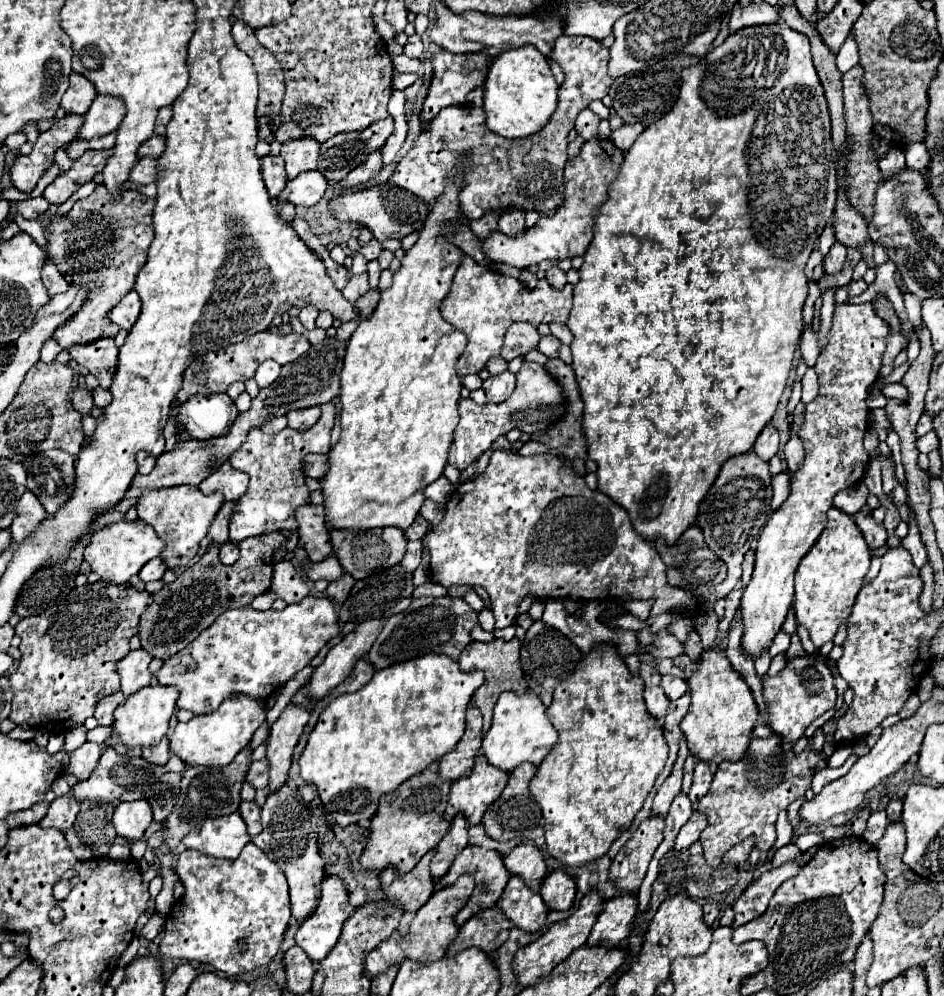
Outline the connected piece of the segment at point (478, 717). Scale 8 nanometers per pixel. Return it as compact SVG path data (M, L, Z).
M470 706L466 712L466 732L454 752L446 754L440 760L438 776L442 780L454 782L462 776L470 776L472 766L474 766L474 756L478 754L478 748L482 746L482 714Z

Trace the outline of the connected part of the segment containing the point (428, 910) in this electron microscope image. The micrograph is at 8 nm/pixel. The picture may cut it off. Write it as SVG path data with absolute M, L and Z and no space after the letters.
M462 876L454 886L434 892L432 898L416 912L416 916L410 924L410 932L406 936L398 936L394 932L388 940L382 942L382 946L378 946L378 948L374 948L374 952L370 952L370 956L366 958L366 976L370 980L374 980L382 972L386 972L390 966L402 964L402 960L406 960L406 958L414 960L418 964L430 964L430 962L442 958L446 954L446 948L450 946L450 942L458 936L454 916L462 908L462 904L468 900L472 890L474 890L474 878Z

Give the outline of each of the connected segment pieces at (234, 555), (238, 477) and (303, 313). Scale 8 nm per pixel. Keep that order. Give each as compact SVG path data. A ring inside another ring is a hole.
M234 542L220 544L220 560L222 564L234 564L238 560L238 544Z
M224 462L218 470L214 470L210 476L206 476L200 482L200 490L204 494L212 494L212 492L222 492L224 500L236 500L238 496L242 496L248 490L248 474L230 468L228 462Z
M306 306L306 308L302 308L300 310L300 322L302 322L302 326L304 328L314 328L314 320L316 320L316 316L318 316L318 310L314 308L314 306Z

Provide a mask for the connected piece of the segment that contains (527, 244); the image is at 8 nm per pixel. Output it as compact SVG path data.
M594 138L584 142L580 154L570 158L564 166L564 204L558 206L554 214L542 214L532 228L524 228L518 236L506 236L500 230L490 232L484 240L480 240L482 252L492 262L516 268L528 268L546 258L562 260L582 256L592 240L594 216L600 210L600 204L604 204L612 182L618 178L622 160L624 152L618 150L610 138Z

